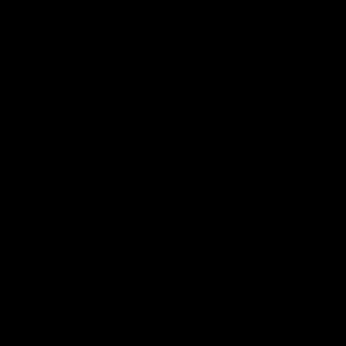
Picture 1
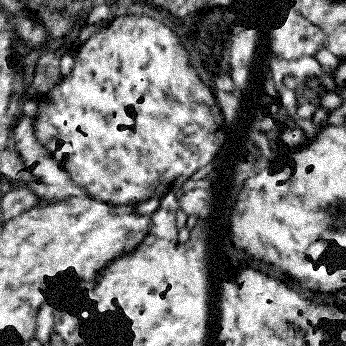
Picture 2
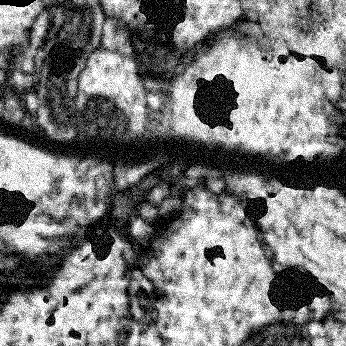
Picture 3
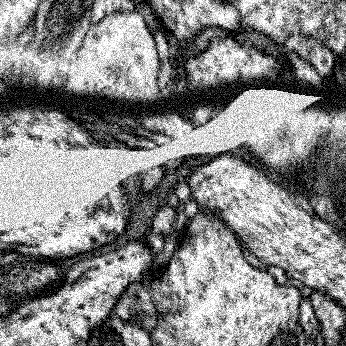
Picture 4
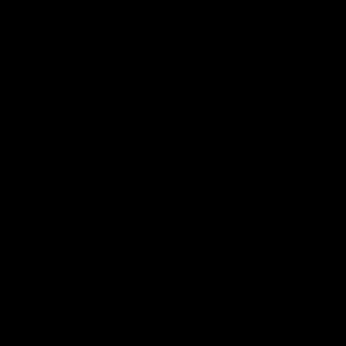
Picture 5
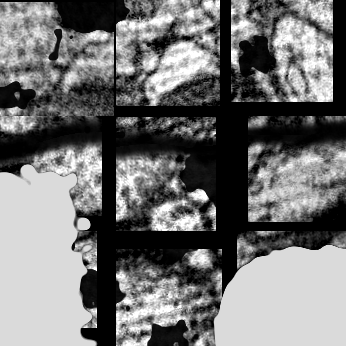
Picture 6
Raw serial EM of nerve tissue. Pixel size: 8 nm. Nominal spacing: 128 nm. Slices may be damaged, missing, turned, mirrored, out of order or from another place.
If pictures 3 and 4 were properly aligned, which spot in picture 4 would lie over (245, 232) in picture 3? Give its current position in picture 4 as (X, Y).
(240, 259)

